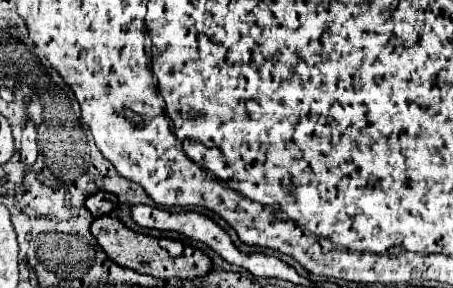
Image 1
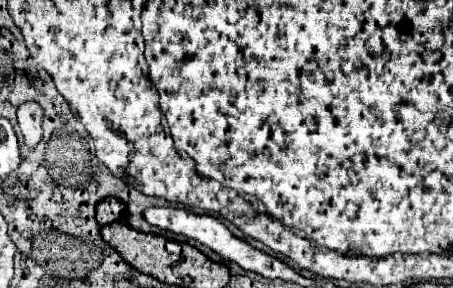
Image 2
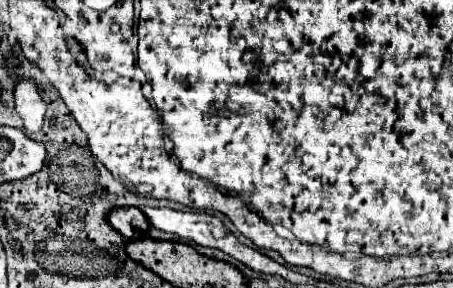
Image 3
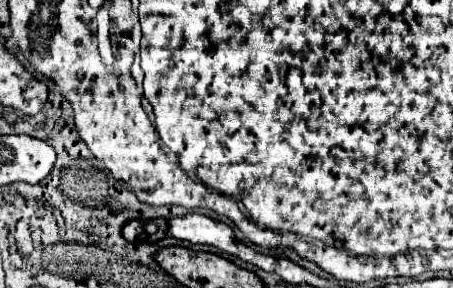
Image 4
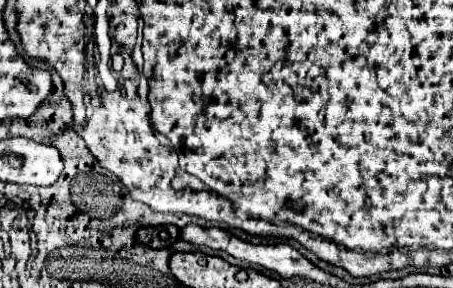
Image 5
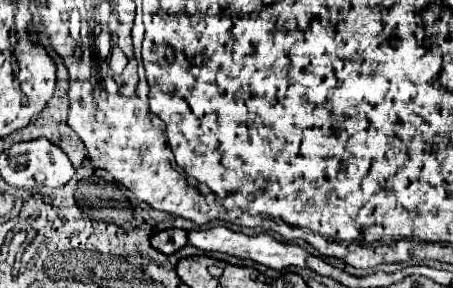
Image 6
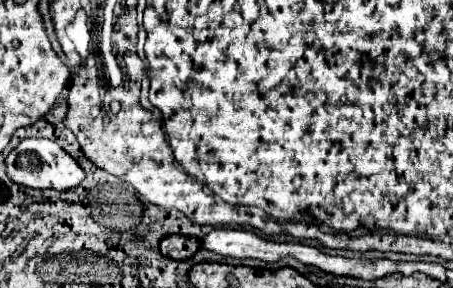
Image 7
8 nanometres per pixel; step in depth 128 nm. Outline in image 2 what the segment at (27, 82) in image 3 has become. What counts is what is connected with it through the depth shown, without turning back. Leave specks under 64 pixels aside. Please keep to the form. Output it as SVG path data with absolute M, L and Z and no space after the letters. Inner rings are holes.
M26 102L18 108L18 126L24 136L24 144L34 150L42 140L42 108L36 102Z

